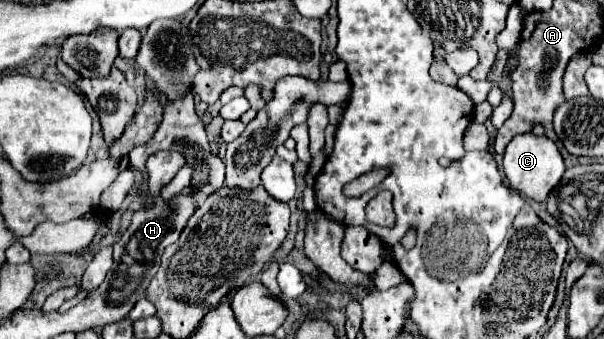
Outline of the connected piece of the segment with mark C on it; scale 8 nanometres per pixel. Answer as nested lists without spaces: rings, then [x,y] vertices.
[[[520,133],[506,145],[502,167],[510,181],[510,187],[534,201],[546,201],[550,189],[558,185],[558,181],[566,171],[556,143],[546,135],[534,135],[534,133]]]

